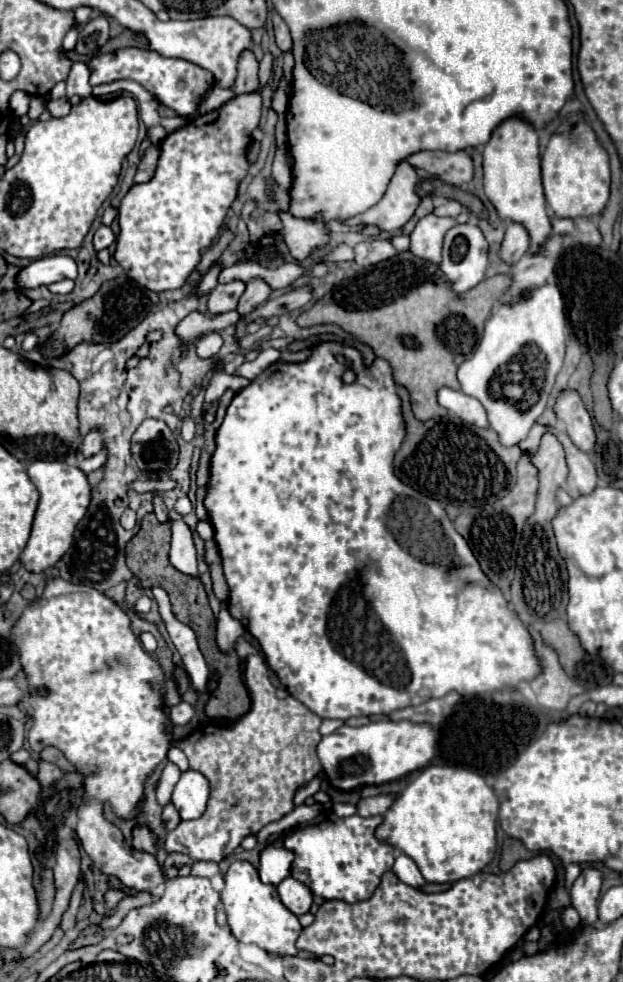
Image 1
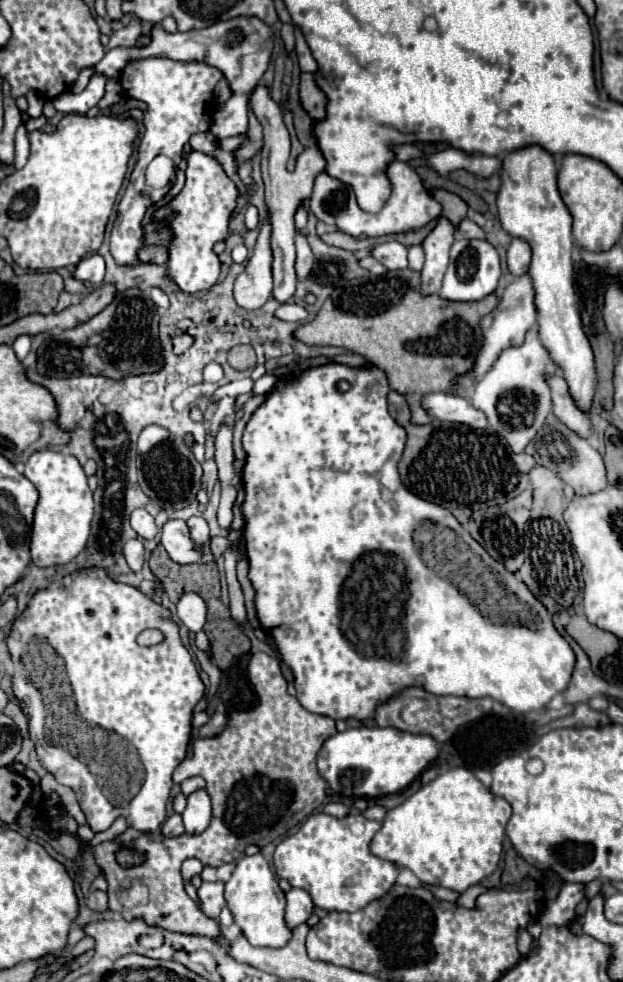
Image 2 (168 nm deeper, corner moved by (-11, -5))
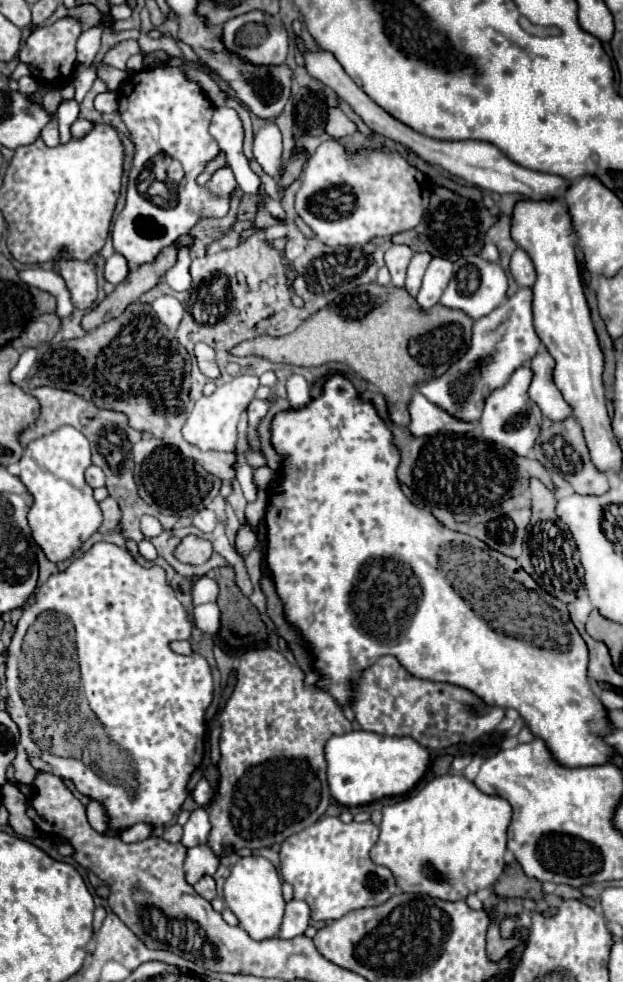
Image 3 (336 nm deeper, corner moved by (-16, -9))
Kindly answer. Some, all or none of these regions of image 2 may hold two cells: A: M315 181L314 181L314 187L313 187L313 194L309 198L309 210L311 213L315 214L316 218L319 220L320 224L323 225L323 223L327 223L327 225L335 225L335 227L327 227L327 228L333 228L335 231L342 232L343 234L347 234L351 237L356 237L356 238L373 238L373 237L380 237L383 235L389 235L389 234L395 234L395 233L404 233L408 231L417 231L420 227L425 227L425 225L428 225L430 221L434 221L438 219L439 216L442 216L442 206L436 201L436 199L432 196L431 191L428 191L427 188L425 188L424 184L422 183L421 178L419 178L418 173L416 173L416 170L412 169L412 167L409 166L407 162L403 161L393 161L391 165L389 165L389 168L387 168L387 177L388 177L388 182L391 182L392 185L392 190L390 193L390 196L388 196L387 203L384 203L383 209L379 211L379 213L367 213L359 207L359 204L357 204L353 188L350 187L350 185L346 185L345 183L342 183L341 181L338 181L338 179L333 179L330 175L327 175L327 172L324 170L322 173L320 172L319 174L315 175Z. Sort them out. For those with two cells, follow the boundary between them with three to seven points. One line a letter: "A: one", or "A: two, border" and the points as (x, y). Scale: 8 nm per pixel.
A: one

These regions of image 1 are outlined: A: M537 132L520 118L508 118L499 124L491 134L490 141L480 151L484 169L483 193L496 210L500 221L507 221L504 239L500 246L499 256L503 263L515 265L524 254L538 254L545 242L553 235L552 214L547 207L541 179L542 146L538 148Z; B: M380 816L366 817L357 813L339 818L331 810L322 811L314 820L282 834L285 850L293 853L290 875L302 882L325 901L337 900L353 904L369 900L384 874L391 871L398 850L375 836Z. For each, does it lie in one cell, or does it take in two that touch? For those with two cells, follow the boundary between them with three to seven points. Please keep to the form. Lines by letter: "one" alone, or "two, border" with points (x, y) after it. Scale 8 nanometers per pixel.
A: two, border (507, 221), (515, 221), (527, 231), (529, 237), (528, 252)
B: one

